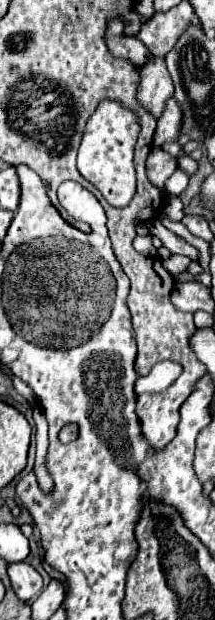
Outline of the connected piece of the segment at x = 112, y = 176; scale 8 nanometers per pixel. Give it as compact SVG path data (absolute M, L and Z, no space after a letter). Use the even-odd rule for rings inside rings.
M111 99L101 103L101 107L97 107L97 111L91 115L91 119L85 125L81 145L79 145L77 165L87 165L89 175L87 175L87 167L77 167L77 169L113 207L127 206L135 193L133 145L135 145L137 135L139 135L137 117L129 109L117 105Z

